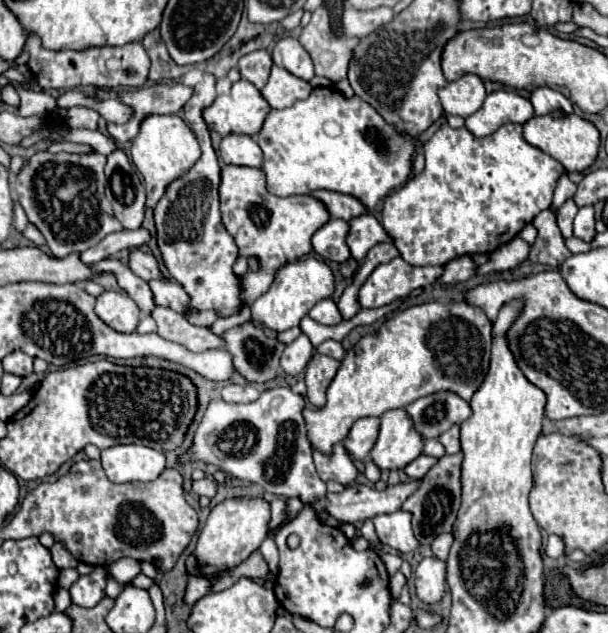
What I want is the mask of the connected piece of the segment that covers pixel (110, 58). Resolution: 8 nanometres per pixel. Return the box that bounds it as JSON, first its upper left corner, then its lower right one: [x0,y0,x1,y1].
[23,33,149,89]

